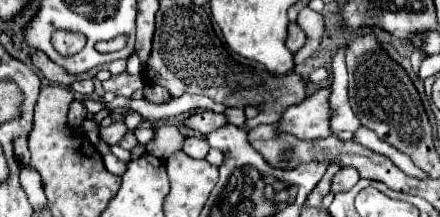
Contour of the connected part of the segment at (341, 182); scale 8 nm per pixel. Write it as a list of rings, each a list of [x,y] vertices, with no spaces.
[[[345,167],[345,169],[341,169],[341,171],[333,177],[331,191],[333,191],[333,193],[347,191],[347,189],[351,189],[357,181],[359,181],[359,173],[357,173],[355,169],[351,169],[351,167]]]

